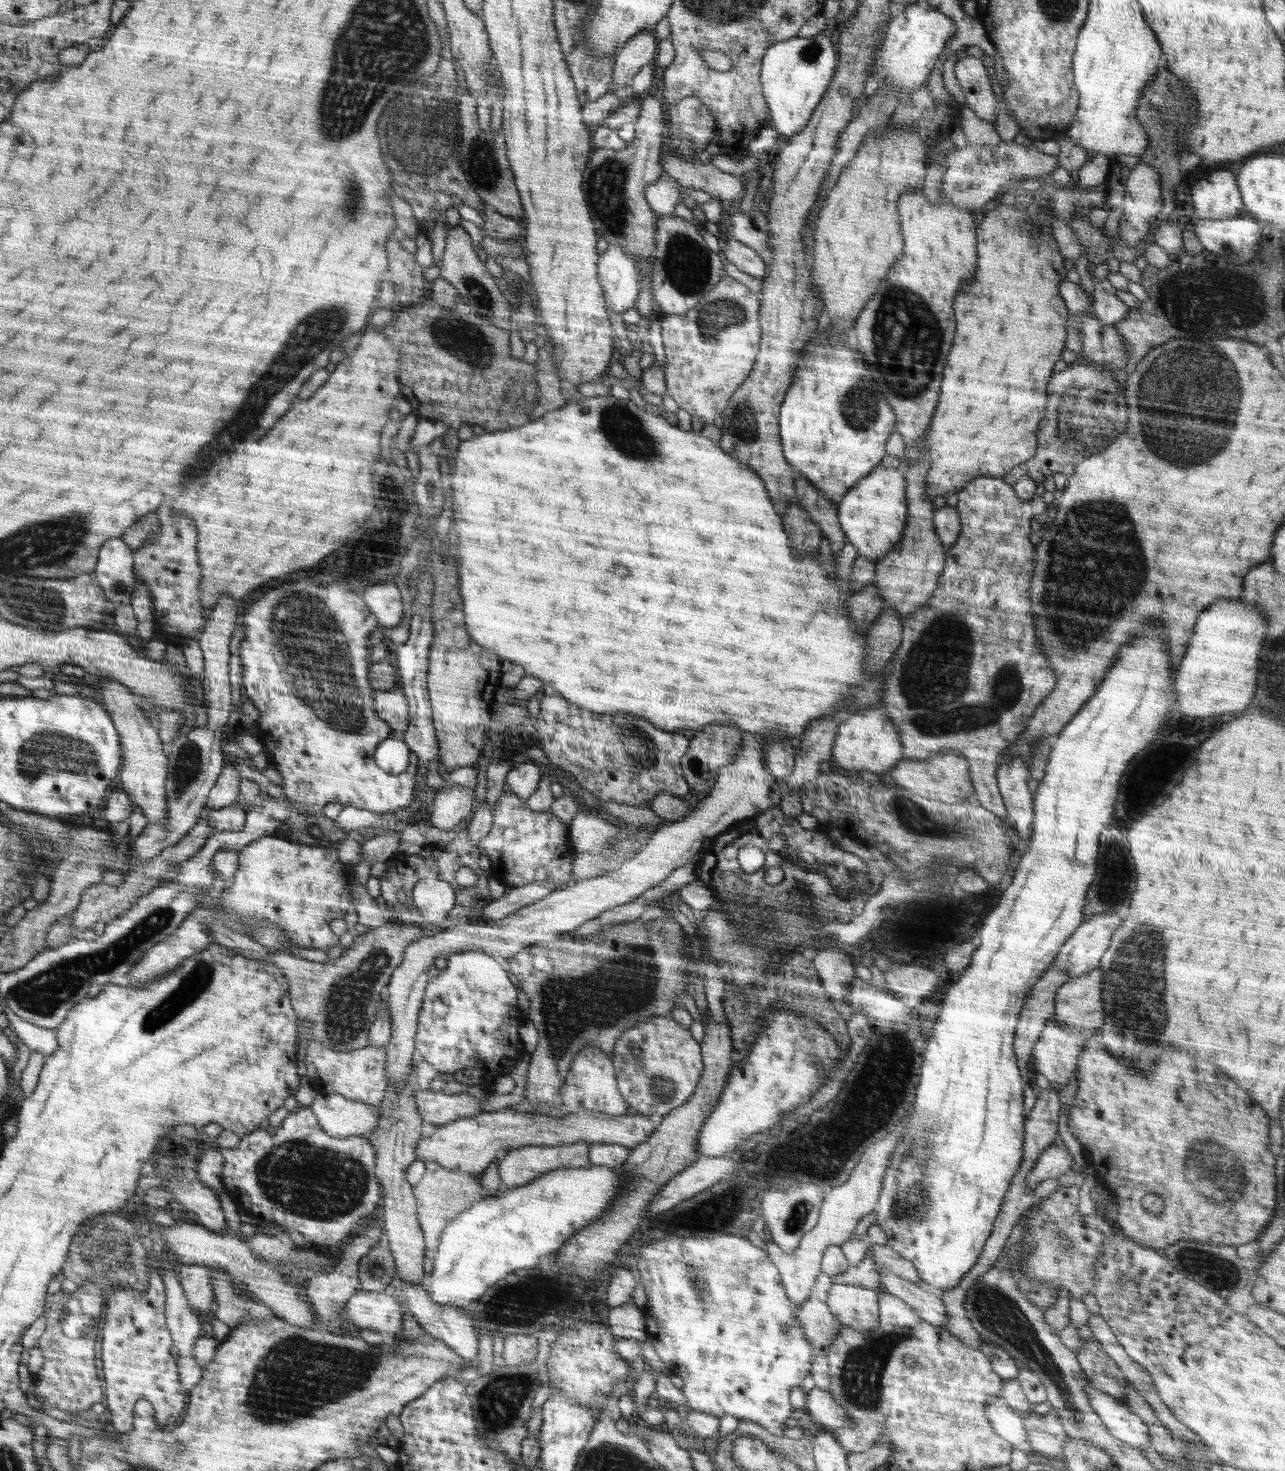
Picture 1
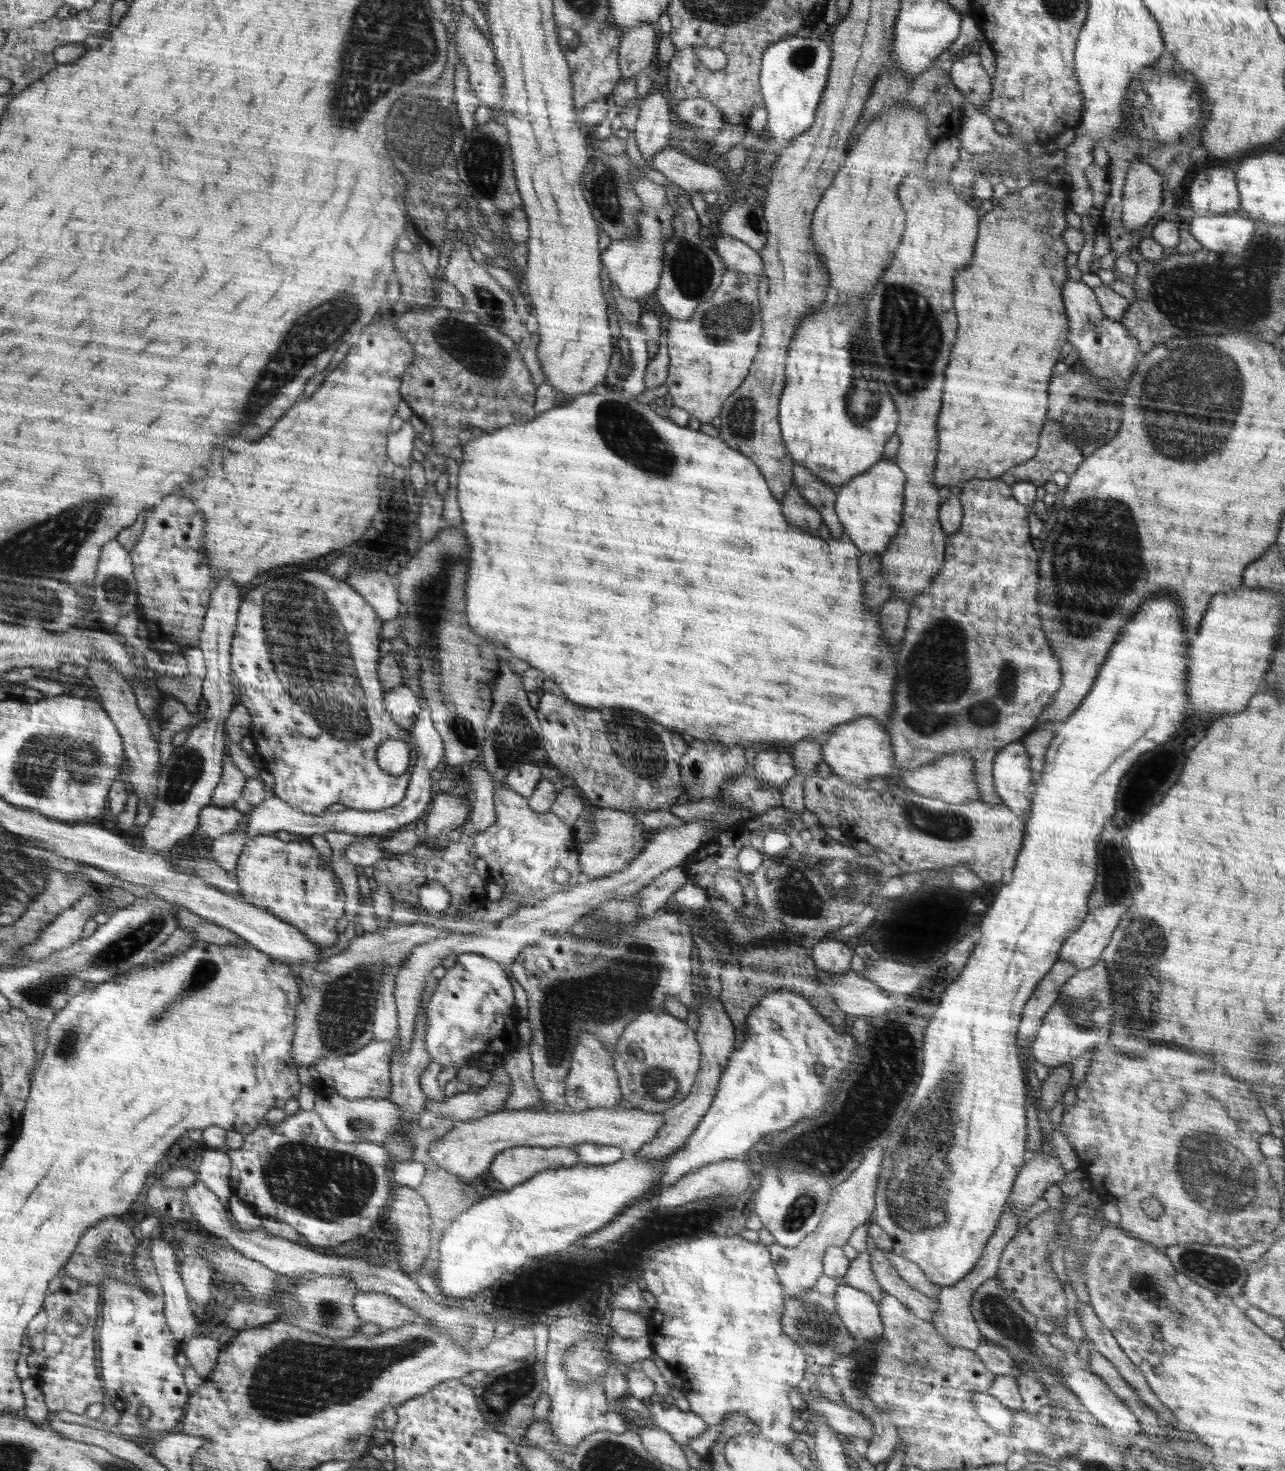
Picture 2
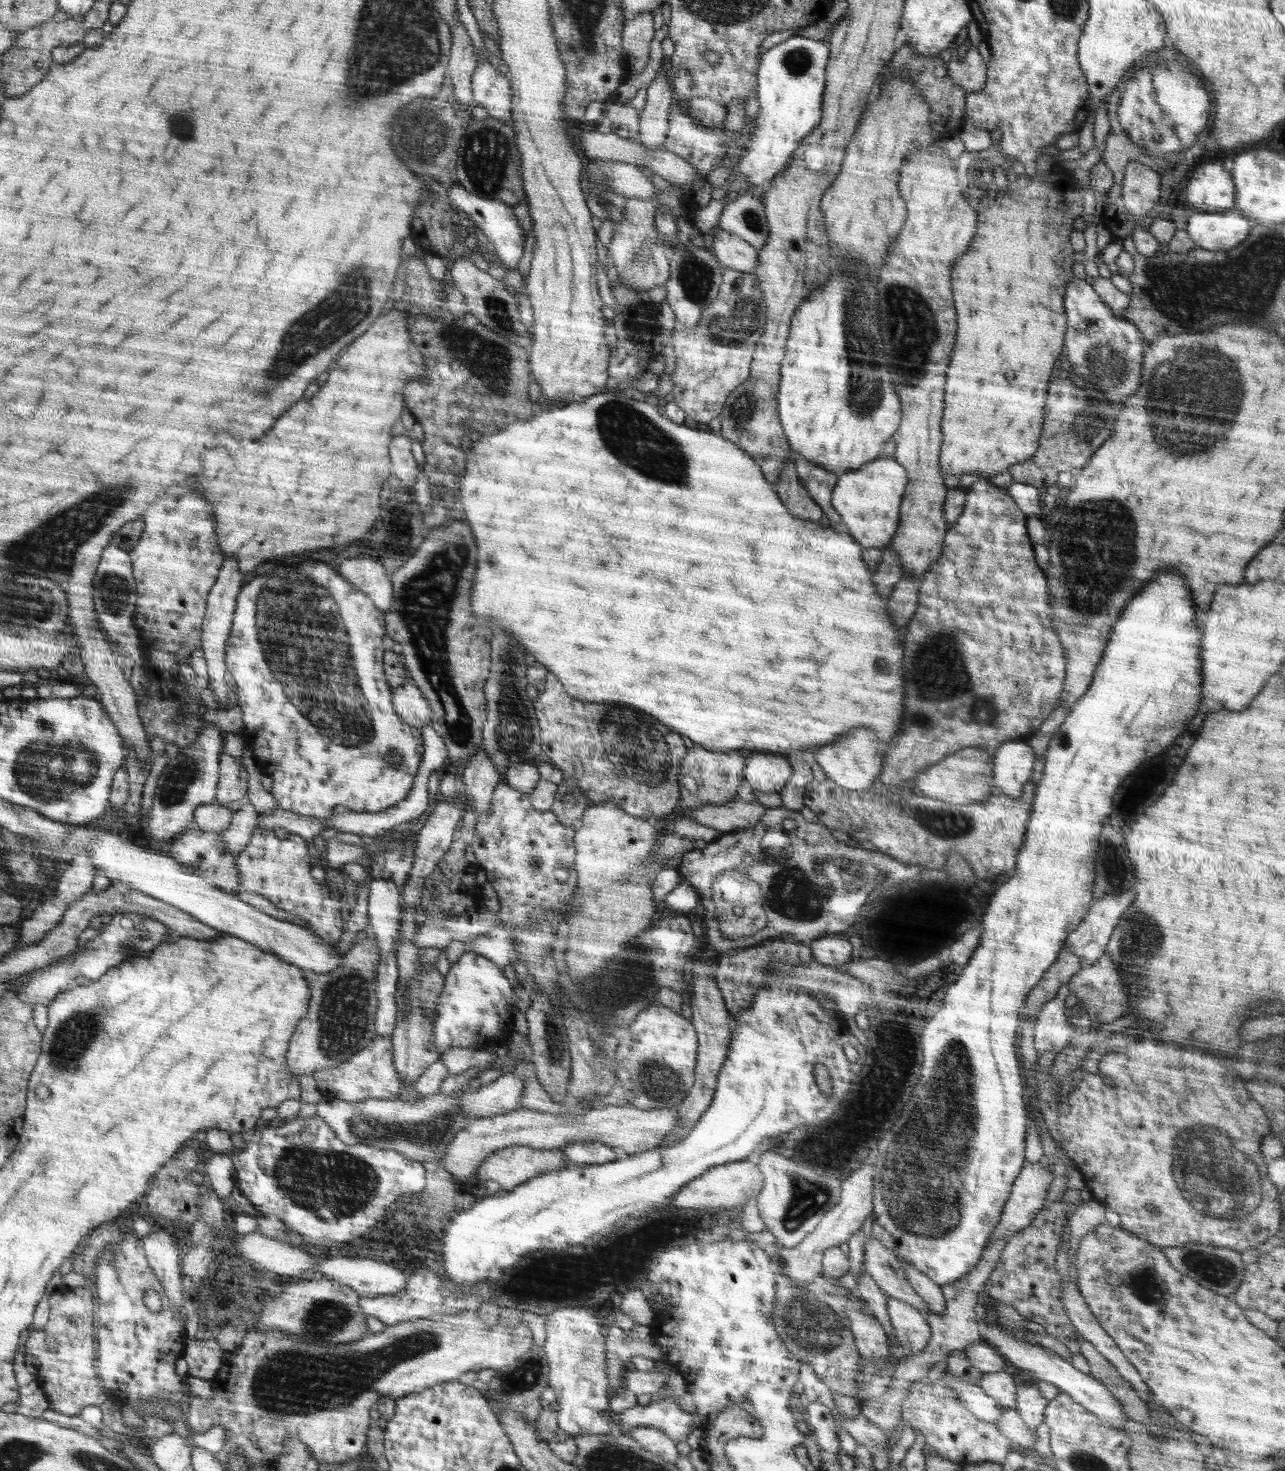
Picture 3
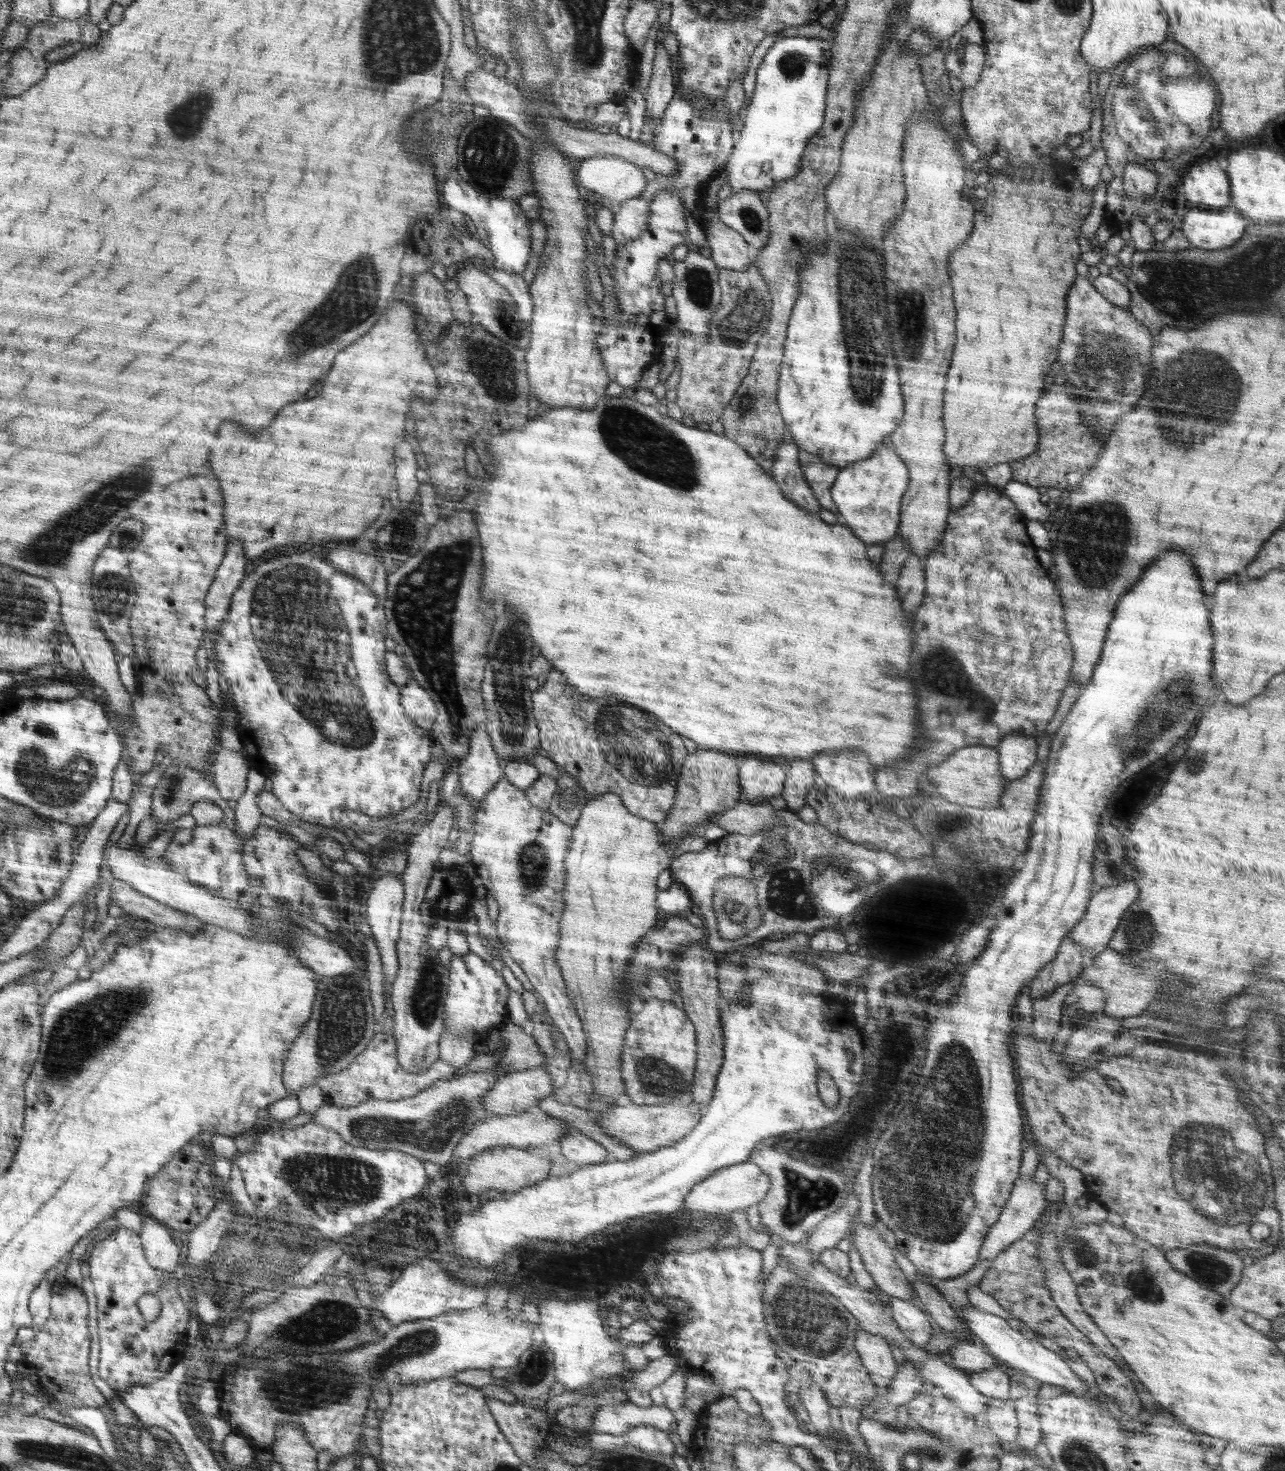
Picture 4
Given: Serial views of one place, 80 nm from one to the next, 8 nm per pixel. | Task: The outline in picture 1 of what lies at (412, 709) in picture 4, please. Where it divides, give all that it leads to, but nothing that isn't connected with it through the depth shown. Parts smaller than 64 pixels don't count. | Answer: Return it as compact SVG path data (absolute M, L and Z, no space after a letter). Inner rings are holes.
M403 690L376 691L374 712L400 735L408 728L408 704Z

